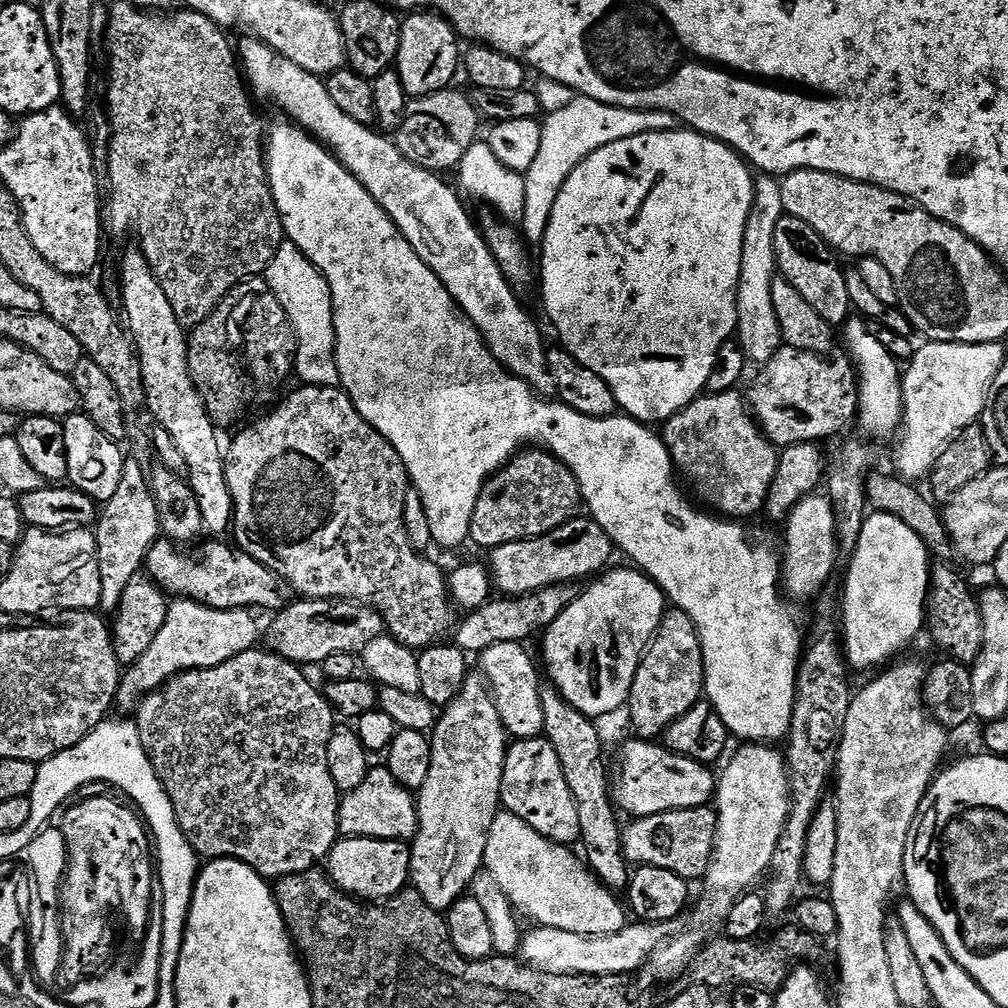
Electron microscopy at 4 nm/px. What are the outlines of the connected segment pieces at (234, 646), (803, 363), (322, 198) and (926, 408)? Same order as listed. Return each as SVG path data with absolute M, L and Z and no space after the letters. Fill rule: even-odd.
M173 599L168 606L166 622L162 630L158 630L158 638L150 642L150 650L123 673L115 707L129 714L135 713L144 697L168 683L173 676L195 672L198 668L213 668L238 654L253 651L257 647L256 620L251 615L255 616L242 608L218 610L193 600Z
M781 350L776 353L774 359L771 362L765 363L760 373L756 376L756 381L752 384L752 389L746 392L746 400L750 405L750 412L753 417L762 425L762 431L773 444L777 446L789 446L794 444L810 444L813 442L823 442L822 440L828 440L831 436L836 436L848 423L855 421L858 416L858 409L860 407L860 382L856 379L856 367L851 362L851 359L847 355L841 354L841 356L829 355L825 358L823 355L816 355L812 352L797 351L795 353L796 360L788 360L789 353Z
M283 123L274 125L267 133L266 163L272 197L276 203L276 209L280 211L280 221L284 223L285 237L296 244L298 250L321 272L329 284L333 298L333 326L336 331L335 360L340 375L339 387L348 393L348 397L354 402L358 414L362 414L364 421L374 430L378 430L378 434L382 434L382 438L386 438L386 442L390 442L390 446L394 446L394 450L402 458L408 471L411 487L420 495L426 506L426 518L430 518L430 534L433 541L444 548L456 548L463 540L467 541L468 531L472 525L472 515L484 489L484 481L496 475L517 452L529 446L548 452L572 472L580 487L583 503L586 508L588 504L589 510L592 511L589 512L591 519L595 520L597 526L609 536L613 545L619 551L621 548L633 560L631 563L645 576L654 580L665 597L671 603L673 600L676 603L673 605L695 622L704 659L703 695L707 703L714 706L714 710L728 727L729 733L735 739L737 736L740 742L753 744L780 742L776 741L780 739L783 741L792 730L792 711L796 701L796 673L800 671L802 636L800 640L800 624L796 621L795 614L788 609L789 601L782 595L782 560L777 549L775 552L768 544L752 545L752 540L748 537L743 523L729 522L704 510L695 512L692 509L693 501L684 500L679 486L676 485L677 477L674 475L672 455L669 454L663 439L657 433L656 436L652 433L655 431L651 427L641 424L639 420L633 420L627 414L594 418L575 412L571 406L563 402L551 404L548 398L537 394L525 380L519 380L517 376L512 375L500 361L494 359L480 331L472 325L471 320L460 309L455 298L450 295L446 286L438 278L438 274L434 274L434 270L417 254L414 246L410 246L410 242L400 233L398 226L390 218L390 214L386 214L386 210L382 210L382 206L374 202L372 195L342 167L339 160L316 137L299 128L297 124Z
M924 342L912 353L902 372L902 394L904 395L904 415L902 431L899 433L900 445L896 448L896 468L901 477L908 482L920 482L929 475L938 458L960 432L975 425L983 417L988 401L988 391L1000 368L1006 362L1003 343L994 344L938 344Z

